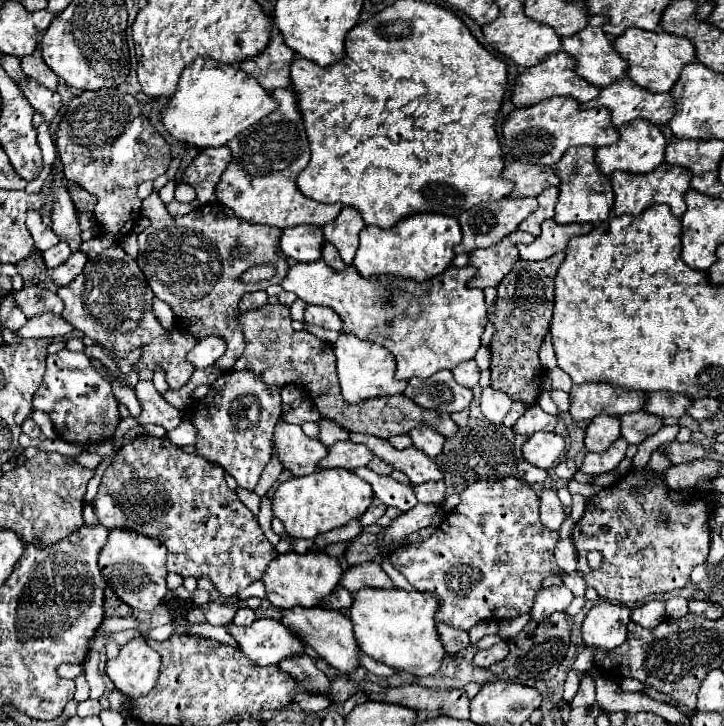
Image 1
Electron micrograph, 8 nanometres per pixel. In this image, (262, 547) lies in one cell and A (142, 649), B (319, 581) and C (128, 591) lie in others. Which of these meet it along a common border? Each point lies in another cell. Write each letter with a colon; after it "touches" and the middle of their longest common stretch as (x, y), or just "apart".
A: apart
B: touches (268, 565)
C: touches (147, 536)

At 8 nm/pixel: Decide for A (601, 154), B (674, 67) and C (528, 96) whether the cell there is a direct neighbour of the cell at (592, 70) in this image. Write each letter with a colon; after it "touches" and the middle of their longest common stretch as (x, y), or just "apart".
A: apart
B: touches (619, 55)
C: touches (576, 71)

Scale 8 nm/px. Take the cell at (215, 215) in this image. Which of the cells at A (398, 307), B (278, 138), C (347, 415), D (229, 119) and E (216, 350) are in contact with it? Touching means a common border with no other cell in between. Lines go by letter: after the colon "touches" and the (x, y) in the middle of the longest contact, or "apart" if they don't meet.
A: touches (285, 273)
B: touches (247, 220)
C: touches (243, 339)
D: apart
E: touches (222, 340)

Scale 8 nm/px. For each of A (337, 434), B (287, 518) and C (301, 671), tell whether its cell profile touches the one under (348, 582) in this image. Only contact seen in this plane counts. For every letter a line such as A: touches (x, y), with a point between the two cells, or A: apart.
A: apart
B: apart
C: apart

